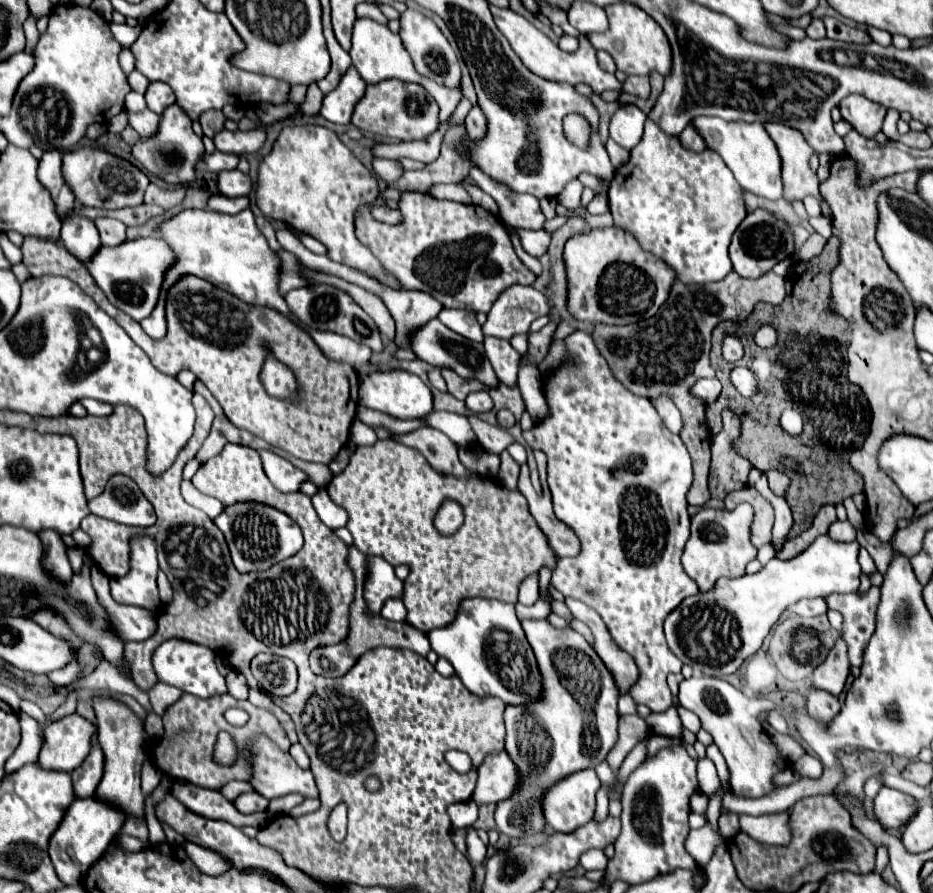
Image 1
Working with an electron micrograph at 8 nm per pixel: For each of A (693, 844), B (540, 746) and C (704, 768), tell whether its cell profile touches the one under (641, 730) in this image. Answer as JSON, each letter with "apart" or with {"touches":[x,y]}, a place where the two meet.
{"A":"apart","B":{"touches":[616,739]},"C":"apart"}

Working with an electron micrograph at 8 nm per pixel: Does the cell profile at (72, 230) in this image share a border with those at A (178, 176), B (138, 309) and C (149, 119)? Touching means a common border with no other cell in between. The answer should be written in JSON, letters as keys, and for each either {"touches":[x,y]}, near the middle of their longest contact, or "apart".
{"A":"apart","B":{"touches":[93,254]},"C":"apart"}

